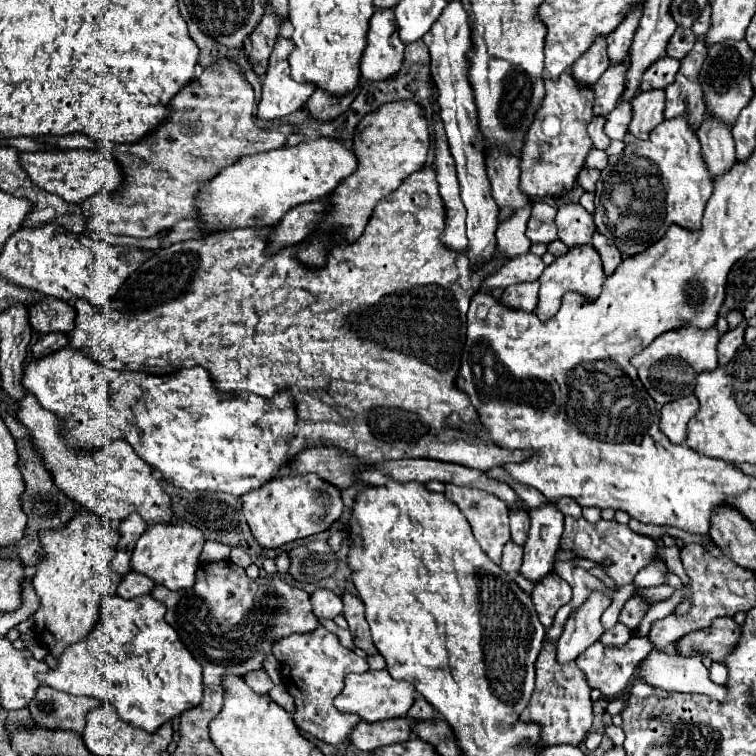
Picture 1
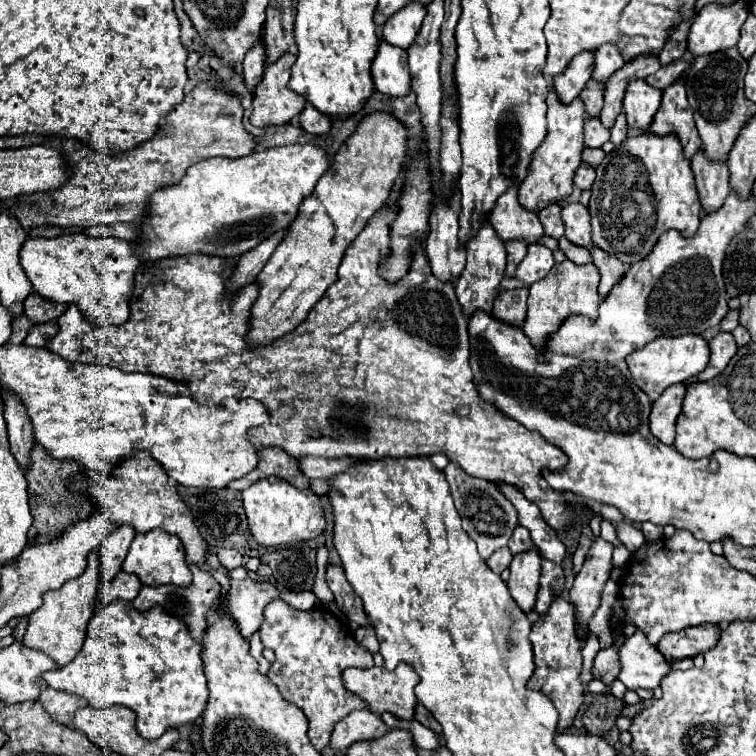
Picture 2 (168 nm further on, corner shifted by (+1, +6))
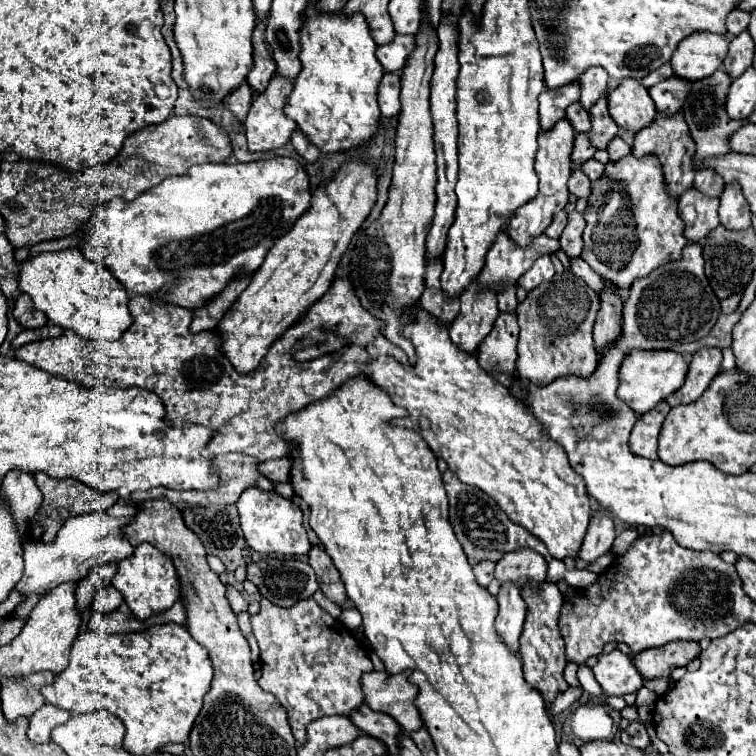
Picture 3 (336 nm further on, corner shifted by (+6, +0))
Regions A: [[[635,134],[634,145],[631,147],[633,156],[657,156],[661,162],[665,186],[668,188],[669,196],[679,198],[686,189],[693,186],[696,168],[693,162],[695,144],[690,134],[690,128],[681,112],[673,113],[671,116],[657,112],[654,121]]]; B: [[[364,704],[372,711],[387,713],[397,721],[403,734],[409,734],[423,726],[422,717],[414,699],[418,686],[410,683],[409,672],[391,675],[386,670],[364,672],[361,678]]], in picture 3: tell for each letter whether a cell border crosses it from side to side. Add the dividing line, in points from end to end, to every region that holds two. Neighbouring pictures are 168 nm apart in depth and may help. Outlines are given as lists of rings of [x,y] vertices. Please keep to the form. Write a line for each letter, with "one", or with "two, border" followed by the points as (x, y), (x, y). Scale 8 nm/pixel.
A: one
B: one

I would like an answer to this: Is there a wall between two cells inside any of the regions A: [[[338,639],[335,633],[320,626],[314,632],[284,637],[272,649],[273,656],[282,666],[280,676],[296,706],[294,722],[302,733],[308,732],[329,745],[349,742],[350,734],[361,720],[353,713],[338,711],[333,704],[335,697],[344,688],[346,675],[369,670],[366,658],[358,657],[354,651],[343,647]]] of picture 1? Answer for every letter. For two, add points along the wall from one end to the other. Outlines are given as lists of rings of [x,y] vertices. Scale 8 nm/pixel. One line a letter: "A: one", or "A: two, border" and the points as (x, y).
A: one

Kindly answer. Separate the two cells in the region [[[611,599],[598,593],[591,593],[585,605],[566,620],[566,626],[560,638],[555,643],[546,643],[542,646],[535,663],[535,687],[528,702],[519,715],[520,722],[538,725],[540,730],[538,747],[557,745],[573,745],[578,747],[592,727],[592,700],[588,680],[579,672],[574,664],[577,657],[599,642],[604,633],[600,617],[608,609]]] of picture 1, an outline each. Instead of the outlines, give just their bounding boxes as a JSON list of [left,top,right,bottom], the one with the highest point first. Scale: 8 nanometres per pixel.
[[555,593,611,665],[519,643,592,747]]

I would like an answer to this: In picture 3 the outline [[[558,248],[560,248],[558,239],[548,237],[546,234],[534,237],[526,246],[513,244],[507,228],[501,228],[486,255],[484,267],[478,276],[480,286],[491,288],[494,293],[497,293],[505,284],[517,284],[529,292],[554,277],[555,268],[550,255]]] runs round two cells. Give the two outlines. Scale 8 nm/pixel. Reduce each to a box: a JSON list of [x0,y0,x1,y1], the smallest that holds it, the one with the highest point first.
[[478,228,558,293],[517,256,555,292]]

